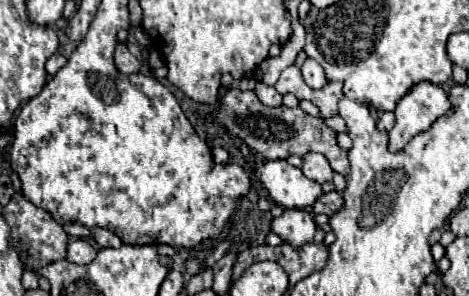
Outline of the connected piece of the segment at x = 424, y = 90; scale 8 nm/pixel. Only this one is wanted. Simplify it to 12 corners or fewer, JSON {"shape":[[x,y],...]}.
{"shape":[[420,82],[396,106],[388,150],[400,152],[450,110],[442,86]]}

